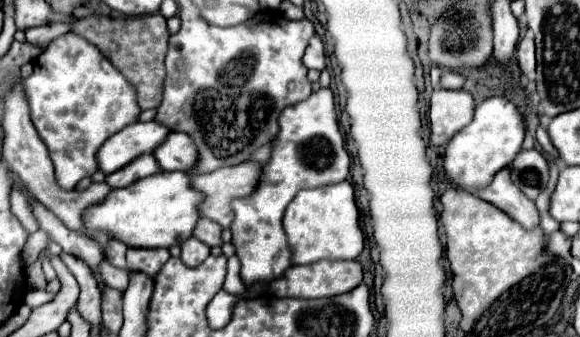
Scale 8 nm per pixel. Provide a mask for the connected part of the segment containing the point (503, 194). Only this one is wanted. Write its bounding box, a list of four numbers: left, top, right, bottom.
[475,167,539,229]

